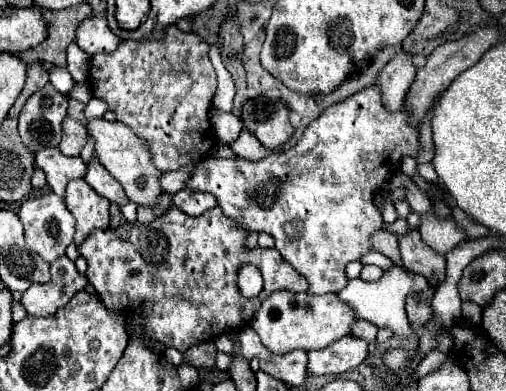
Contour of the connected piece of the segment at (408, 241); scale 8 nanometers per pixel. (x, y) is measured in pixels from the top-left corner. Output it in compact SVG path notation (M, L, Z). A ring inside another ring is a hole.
M408 231L404 235L398 235L398 249L400 259L406 271L424 275L430 281L436 281L436 285L444 283L446 279L446 261L444 255L434 253L420 237L420 233Z

